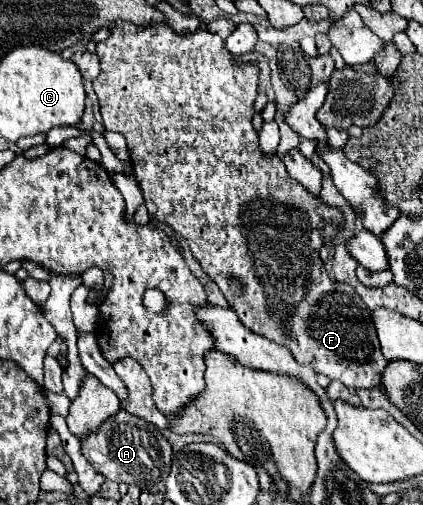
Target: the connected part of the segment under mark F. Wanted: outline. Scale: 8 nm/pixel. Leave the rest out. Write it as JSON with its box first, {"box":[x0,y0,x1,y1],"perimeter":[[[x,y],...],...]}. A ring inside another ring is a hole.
{"box":[93,20,387,392],"perimeter":[[[117,20],[117,24],[111,26],[111,32],[113,32],[113,36],[109,40],[97,44],[97,54],[101,58],[101,74],[93,80],[93,88],[99,98],[105,128],[113,130],[113,132],[121,132],[127,140],[127,148],[131,154],[131,166],[133,166],[135,178],[139,182],[139,188],[143,190],[143,200],[149,210],[149,216],[153,220],[157,218],[159,222],[165,222],[181,238],[187,240],[187,244],[189,244],[193,256],[199,260],[203,272],[209,274],[211,280],[215,280],[215,284],[227,298],[229,306],[237,312],[239,320],[251,332],[261,334],[261,336],[269,338],[271,342],[289,348],[289,352],[293,352],[293,358],[299,364],[313,368],[315,372],[327,376],[329,380],[341,380],[349,390],[357,392],[357,390],[371,390],[371,388],[379,386],[381,372],[385,370],[387,360],[383,358],[381,346],[377,344],[377,332],[373,332],[373,320],[369,320],[371,310],[363,304],[363,300],[353,290],[353,286],[331,280],[323,268],[323,260],[319,258],[319,250],[323,248],[323,244],[333,240],[337,236],[339,228],[345,226],[343,210],[337,206],[325,204],[321,198],[313,196],[307,188],[303,188],[303,184],[297,184],[297,180],[293,180],[289,176],[289,172],[285,172],[285,164],[277,156],[277,152],[267,156],[259,148],[259,136],[257,136],[257,130],[253,128],[253,114],[255,114],[253,102],[259,92],[259,66],[255,62],[237,62],[227,52],[223,40],[205,28],[199,28],[197,32],[193,32],[189,36],[181,36],[167,24],[135,26],[135,24]]]}

